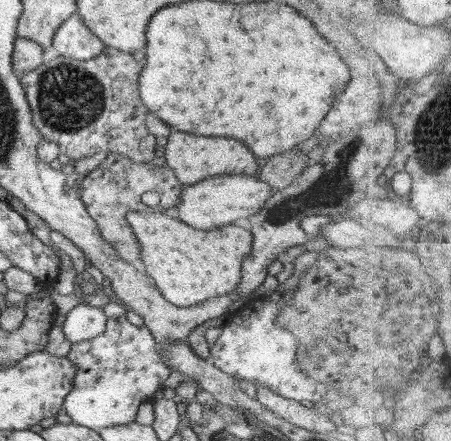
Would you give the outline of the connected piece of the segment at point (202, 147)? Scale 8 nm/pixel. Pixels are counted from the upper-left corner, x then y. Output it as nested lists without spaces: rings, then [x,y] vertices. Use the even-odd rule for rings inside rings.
[[[172,133],[167,137],[165,146],[167,166],[172,169],[175,176],[184,186],[194,185],[210,176],[224,176],[244,174],[252,176],[259,171],[257,155],[252,153],[240,141],[224,139],[224,137],[200,137],[190,133]]]

